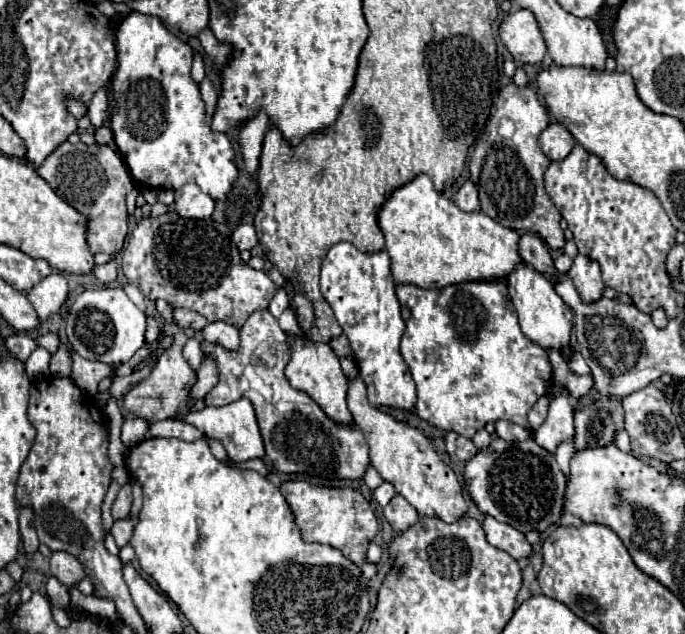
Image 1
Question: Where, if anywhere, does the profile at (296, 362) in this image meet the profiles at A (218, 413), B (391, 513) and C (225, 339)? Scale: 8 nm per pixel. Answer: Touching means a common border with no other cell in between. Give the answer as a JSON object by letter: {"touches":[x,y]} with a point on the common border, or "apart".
{"A":"apart","B":"apart","C":"apart"}

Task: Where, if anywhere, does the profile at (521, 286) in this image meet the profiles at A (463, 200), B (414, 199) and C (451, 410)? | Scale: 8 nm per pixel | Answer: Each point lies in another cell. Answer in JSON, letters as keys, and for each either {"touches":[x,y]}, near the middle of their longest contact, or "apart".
{"A":"apart","B":{"touches":[513,270]},"C":{"touches":[518,320]}}

